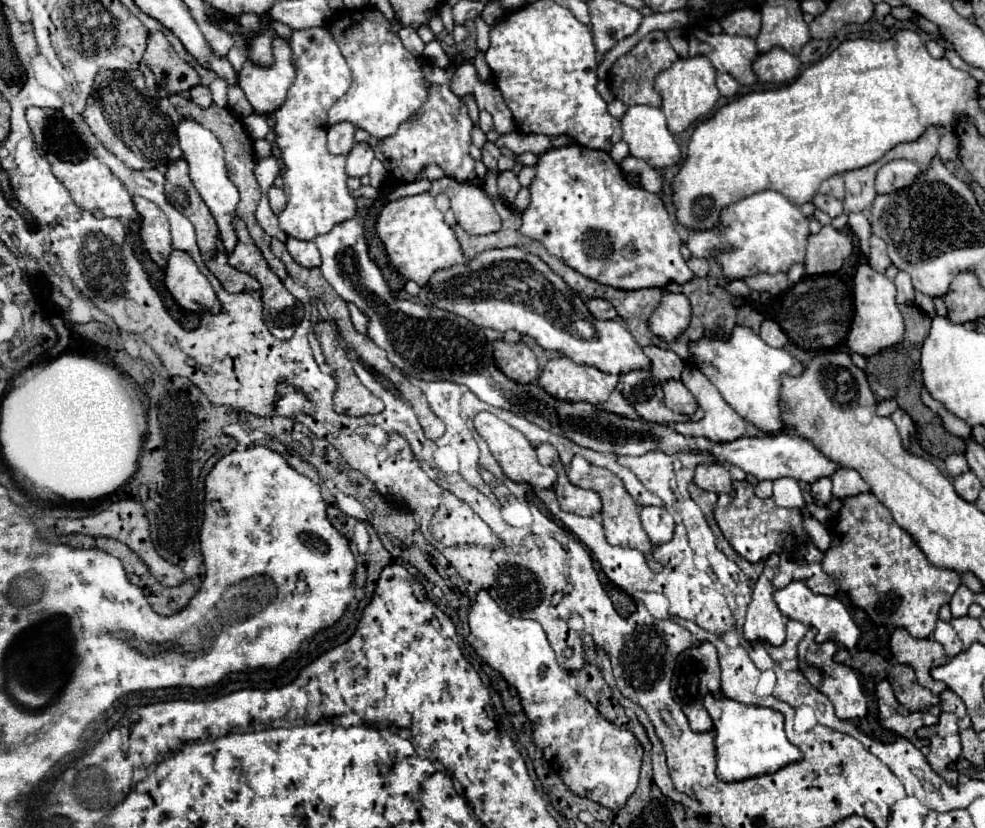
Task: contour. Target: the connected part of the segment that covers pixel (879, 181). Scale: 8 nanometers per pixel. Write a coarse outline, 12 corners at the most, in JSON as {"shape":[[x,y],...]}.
{"shape":[[910,160],[884,164],[876,192],[890,194],[914,184],[920,174]]}

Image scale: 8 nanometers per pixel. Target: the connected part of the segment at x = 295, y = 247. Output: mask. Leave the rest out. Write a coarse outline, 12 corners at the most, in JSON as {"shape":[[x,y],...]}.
{"shape":[[288,236],[290,256],[314,268],[322,264],[320,252],[312,240]]}

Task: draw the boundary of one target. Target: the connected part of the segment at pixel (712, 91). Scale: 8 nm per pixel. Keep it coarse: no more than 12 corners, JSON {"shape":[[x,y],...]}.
{"shape":[[706,56],[656,76],[668,130],[684,132],[720,98]]}

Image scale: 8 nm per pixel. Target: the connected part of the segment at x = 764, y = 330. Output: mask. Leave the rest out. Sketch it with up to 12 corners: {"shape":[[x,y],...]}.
{"shape":[[764,320],[760,338],[774,348],[784,348],[786,334],[774,320]]}

